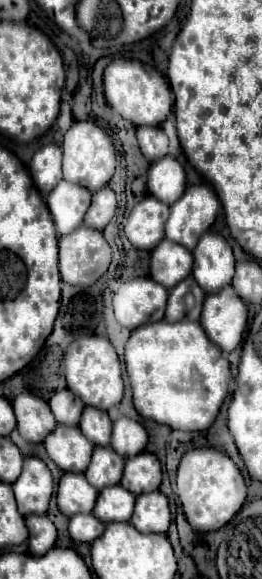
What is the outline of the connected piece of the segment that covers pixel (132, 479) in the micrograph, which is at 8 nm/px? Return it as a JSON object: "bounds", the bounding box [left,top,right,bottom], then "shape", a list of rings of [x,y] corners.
{"bounds":[121,453,161,495],"shape":[[[139,453],[125,461],[121,485],[133,495],[157,491],[161,485],[161,463],[153,453]]]}

